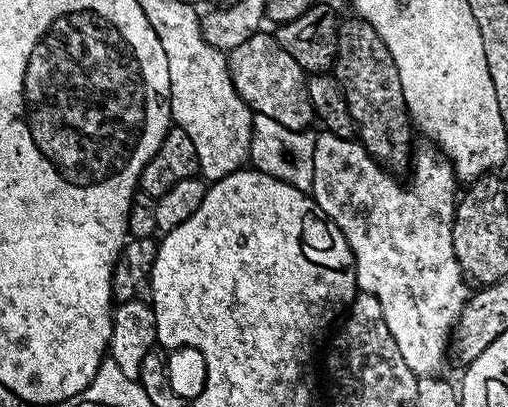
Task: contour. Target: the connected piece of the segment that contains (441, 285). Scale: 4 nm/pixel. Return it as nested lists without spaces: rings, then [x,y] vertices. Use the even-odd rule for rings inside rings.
[[[319,132],[311,138],[309,176],[305,189],[309,200],[313,200],[315,207],[333,220],[347,241],[347,249],[350,257],[355,257],[353,262],[359,275],[358,297],[377,308],[389,336],[397,340],[397,348],[401,348],[401,356],[408,362],[410,370],[419,378],[440,375],[446,367],[445,340],[449,323],[471,296],[461,280],[450,244],[452,224],[457,213],[456,191],[450,188],[392,188],[375,175],[354,145],[337,140],[326,132]]]

